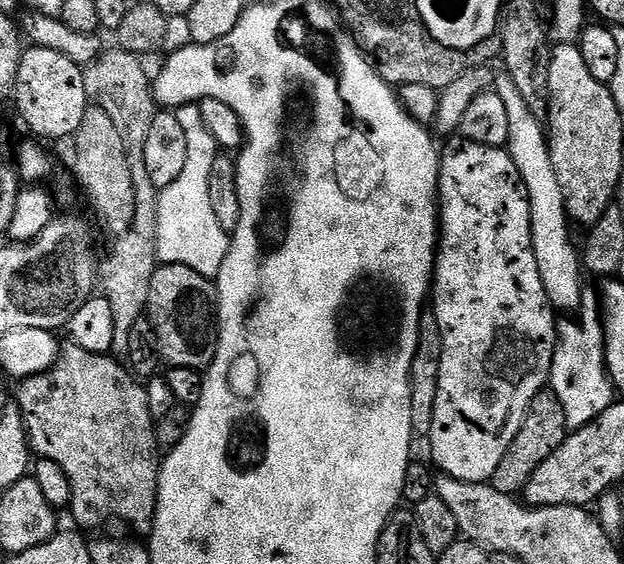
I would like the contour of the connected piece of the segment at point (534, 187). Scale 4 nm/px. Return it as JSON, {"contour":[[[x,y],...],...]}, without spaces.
{"contour":[[[503,75],[498,78],[497,91],[509,115],[509,139],[506,148],[517,163],[523,187],[527,190],[527,198],[531,204],[533,255],[537,255],[537,271],[541,271],[541,283],[545,283],[547,302],[560,314],[574,314],[579,308],[585,288],[585,282],[579,278],[581,253],[577,245],[575,249],[574,243],[571,242],[572,226],[569,224],[565,199],[561,195],[557,175],[553,175],[549,134],[544,122],[531,110],[529,103],[521,99],[521,91],[517,91],[510,77]]]}

